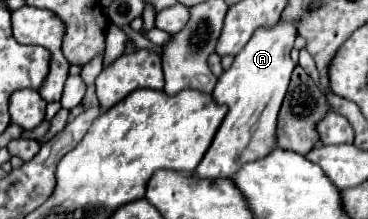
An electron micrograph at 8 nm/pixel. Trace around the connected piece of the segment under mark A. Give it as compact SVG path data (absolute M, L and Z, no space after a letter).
M278 22L256 30L254 38L250 38L250 42L236 54L232 66L218 78L212 96L218 104L228 106L228 114L220 124L212 146L196 168L198 176L228 178L242 164L260 160L276 148L276 118L296 66L290 58L296 36L298 30L292 22Z

